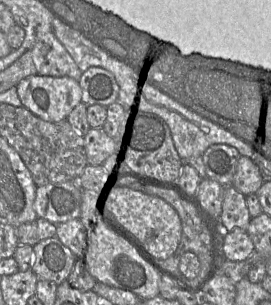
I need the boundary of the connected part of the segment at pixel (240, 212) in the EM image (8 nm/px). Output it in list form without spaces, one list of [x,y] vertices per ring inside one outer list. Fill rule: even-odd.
[[[225,188],[220,224],[224,232],[231,232],[235,229],[247,230],[251,220],[246,203],[246,196],[234,189]]]

